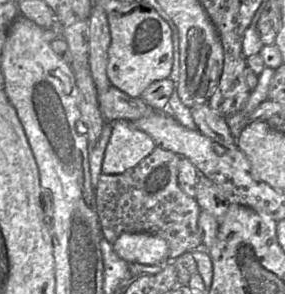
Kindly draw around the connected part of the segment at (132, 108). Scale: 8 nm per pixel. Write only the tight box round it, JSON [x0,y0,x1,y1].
[99,85,159,123]

